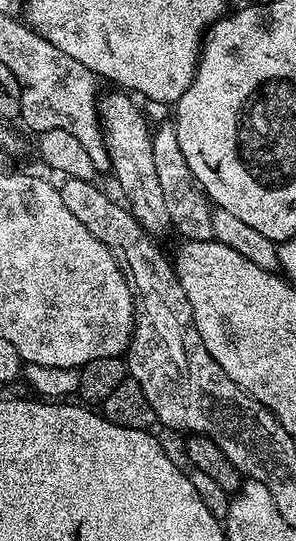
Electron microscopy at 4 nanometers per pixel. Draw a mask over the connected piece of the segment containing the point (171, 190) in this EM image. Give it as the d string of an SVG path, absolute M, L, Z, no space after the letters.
M172 119L165 120L152 129L153 153L155 154L155 170L163 189L163 199L167 205L167 214L171 214L172 231L181 235L182 241L212 240L213 227L211 218L214 209L204 192L201 191L191 174L191 166L187 166L187 158L183 158L183 150L179 150L179 134L176 123Z

